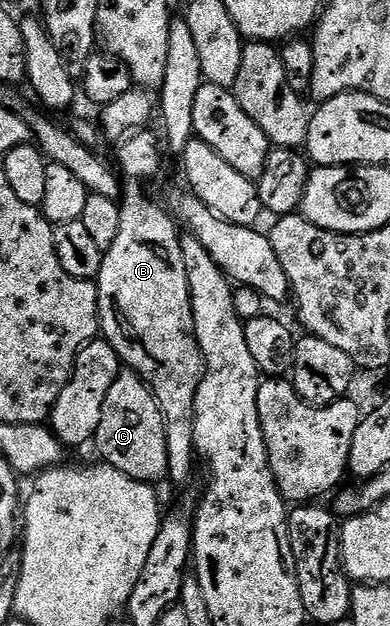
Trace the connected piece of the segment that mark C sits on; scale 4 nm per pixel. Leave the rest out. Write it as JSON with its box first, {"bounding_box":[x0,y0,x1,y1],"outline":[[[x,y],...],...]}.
{"bounding_box":[93,371,167,482],"outline":[[[120,371],[119,377],[113,382],[113,386],[105,398],[105,410],[101,410],[101,426],[97,426],[97,434],[93,444],[94,447],[99,447],[99,452],[103,455],[100,457],[106,463],[121,470],[129,478],[156,482],[155,480],[164,479],[167,476],[167,447],[165,446],[163,415],[151,388],[135,372]]]}

